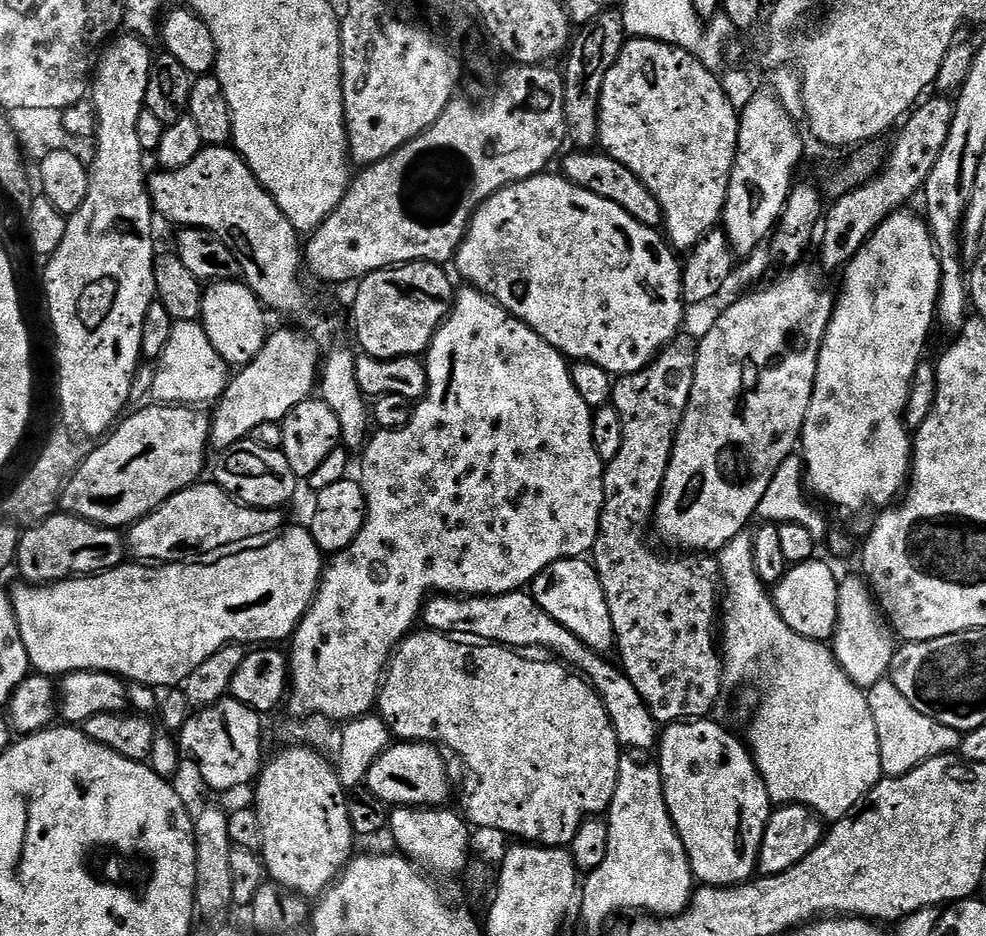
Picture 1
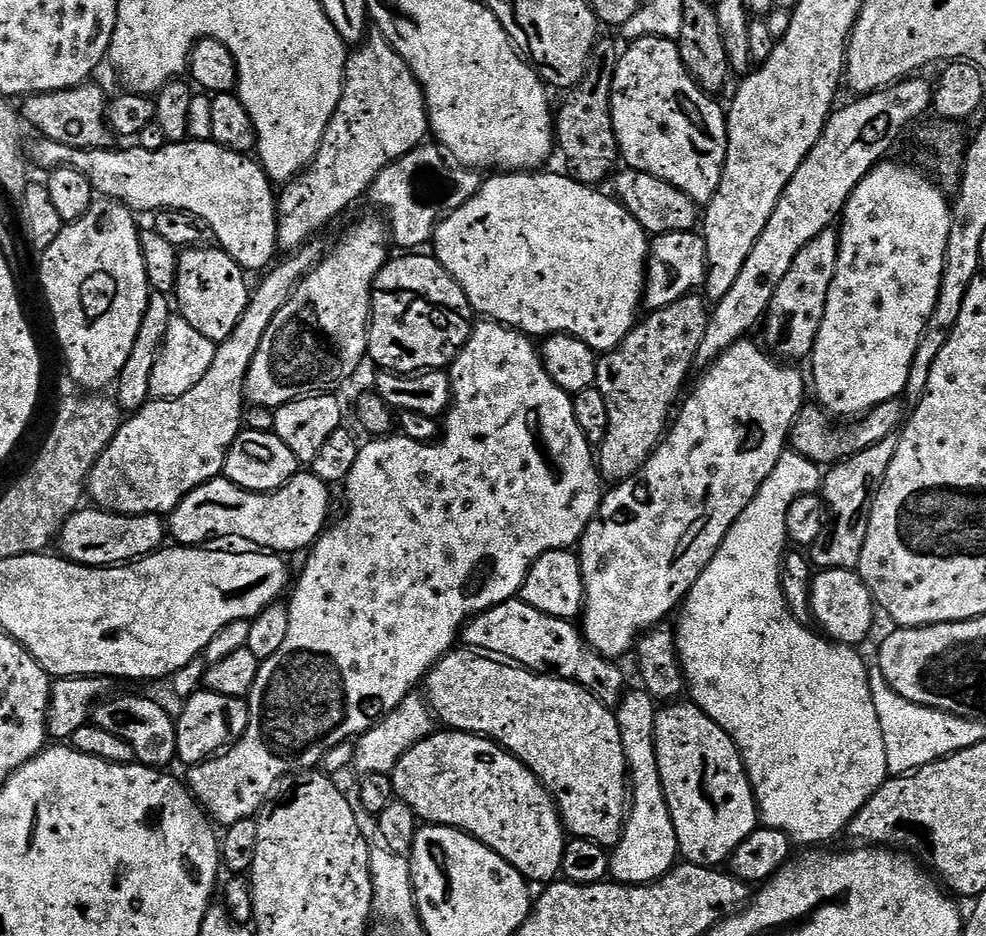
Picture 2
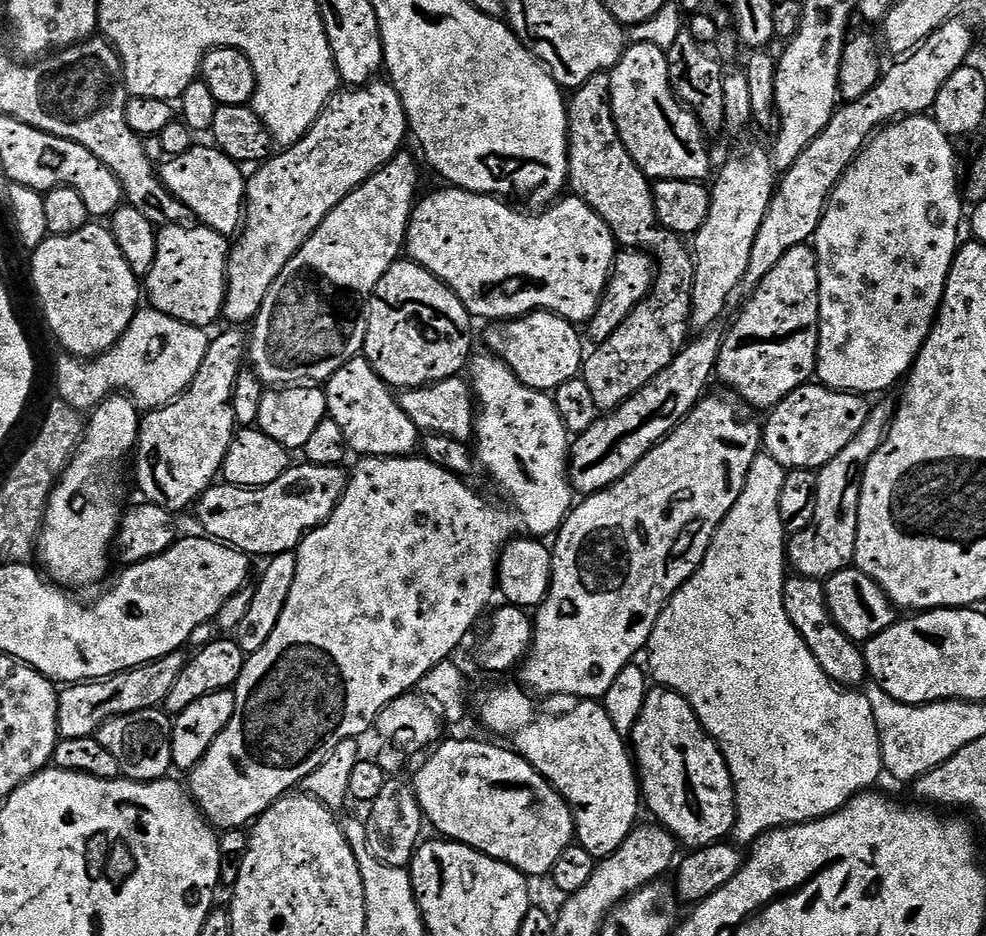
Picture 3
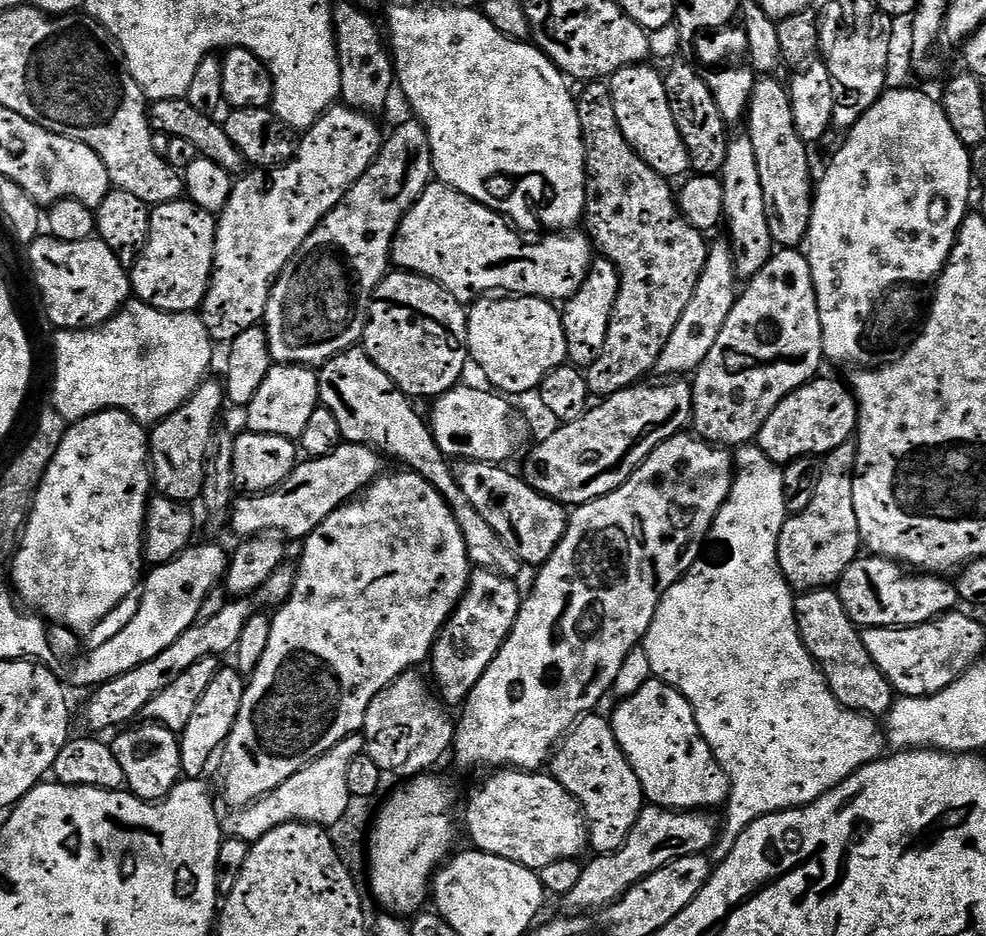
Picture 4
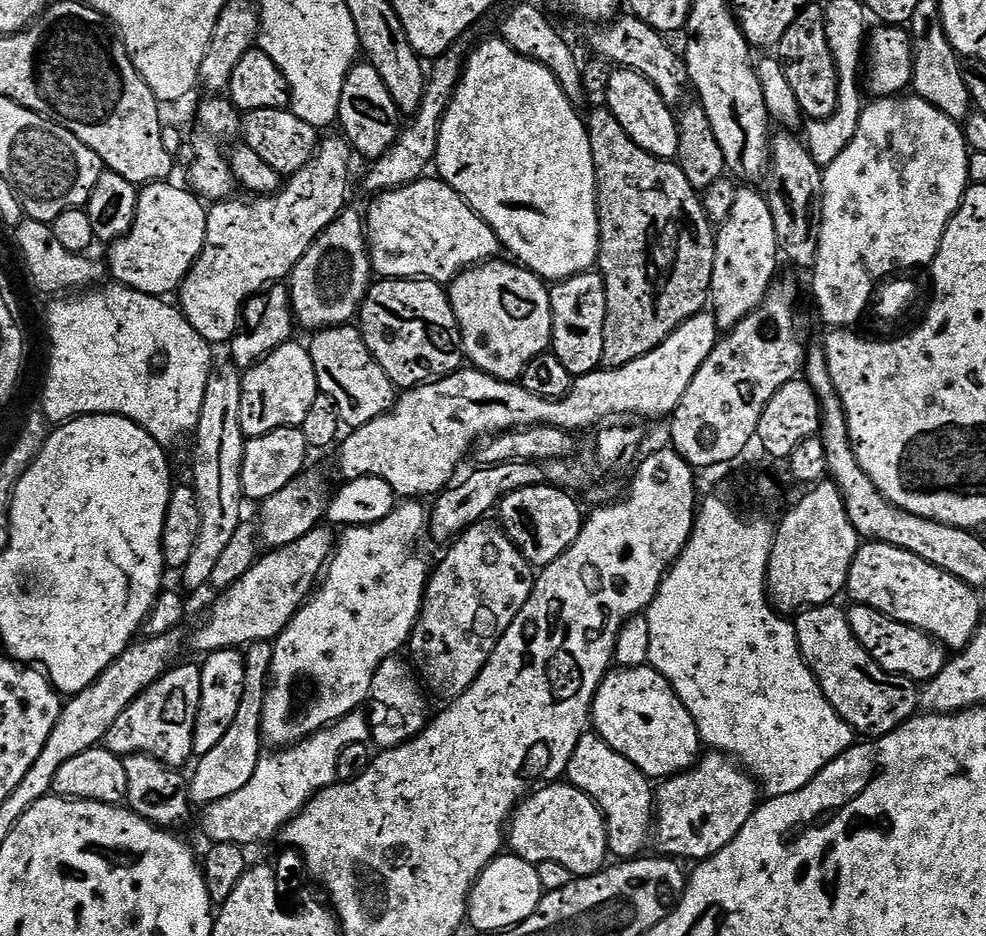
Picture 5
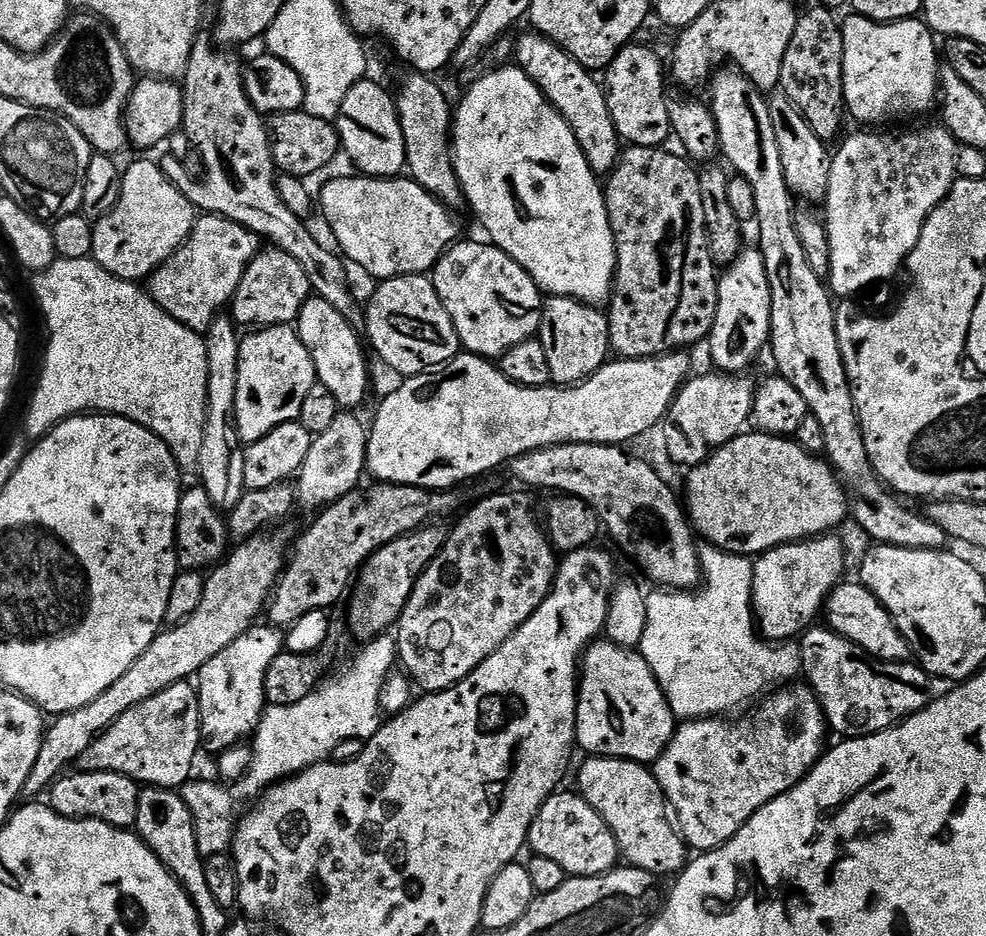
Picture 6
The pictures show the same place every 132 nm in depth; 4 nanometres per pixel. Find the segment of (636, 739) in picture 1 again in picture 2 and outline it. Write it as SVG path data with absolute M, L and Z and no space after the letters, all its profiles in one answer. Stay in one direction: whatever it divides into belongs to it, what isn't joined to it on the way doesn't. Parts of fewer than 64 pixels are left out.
M519 598L507 600L504 604L471 617L458 640L465 649L511 662L529 672L551 674L559 680L575 680L610 709L615 709L626 691L624 676L616 665L619 663L589 648L573 621L542 614L542 610L534 610L534 606Z

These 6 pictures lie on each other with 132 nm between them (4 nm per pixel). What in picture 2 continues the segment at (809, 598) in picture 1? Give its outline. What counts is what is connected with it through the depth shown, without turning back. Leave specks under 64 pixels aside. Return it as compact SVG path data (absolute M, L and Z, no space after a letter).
M825 568L817 571L810 581L810 616L824 629L829 641L849 646L860 646L872 628L874 601L868 593L859 571L850 568Z

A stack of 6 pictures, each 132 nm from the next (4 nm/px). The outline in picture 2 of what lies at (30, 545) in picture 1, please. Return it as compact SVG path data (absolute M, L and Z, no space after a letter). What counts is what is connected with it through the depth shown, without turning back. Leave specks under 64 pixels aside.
M84 506L66 518L61 526L58 552L64 559L88 568L110 568L143 560L160 551L165 543L164 536L166 540L166 524L159 515L119 516L116 512L105 512L95 506Z

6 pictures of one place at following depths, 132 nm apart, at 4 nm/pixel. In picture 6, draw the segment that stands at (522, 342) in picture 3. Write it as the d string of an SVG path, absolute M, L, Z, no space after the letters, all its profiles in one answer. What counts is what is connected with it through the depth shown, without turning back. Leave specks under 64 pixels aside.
M463 240L453 244L445 252L432 269L430 279L442 306L446 306L446 314L450 314L450 322L454 322L461 349L474 356L499 358L514 346L533 339L539 333L546 296L526 269L518 266L518 262L514 262L514 258L507 256L501 248L491 242L479 244L476 240Z

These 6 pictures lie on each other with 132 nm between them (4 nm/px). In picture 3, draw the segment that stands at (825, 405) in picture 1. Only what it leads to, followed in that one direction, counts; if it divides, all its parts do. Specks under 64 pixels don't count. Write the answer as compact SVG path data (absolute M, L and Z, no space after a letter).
M931 115L891 121L865 144L834 186L814 237L820 299L816 376L828 388L869 394L884 392L896 383L897 387L932 333L952 259L962 240L960 219L966 216L962 184L956 181L956 152L952 144Z

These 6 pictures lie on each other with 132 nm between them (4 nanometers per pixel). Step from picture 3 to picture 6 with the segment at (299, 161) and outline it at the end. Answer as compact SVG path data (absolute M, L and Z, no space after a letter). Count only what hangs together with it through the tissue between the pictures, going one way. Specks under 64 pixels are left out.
M201 215L186 243L161 268L152 271L146 281L147 294L170 318L182 322L182 326L207 333L216 317L231 305L246 266L250 266L261 248L261 237L249 228L225 216Z

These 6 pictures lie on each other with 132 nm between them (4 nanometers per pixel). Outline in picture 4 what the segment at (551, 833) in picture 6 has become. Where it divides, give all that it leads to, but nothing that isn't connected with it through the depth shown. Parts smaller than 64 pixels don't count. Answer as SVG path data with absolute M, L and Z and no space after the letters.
M496 770L489 776L492 777L490 777L489 780L482 781L481 784L473 790L472 797L469 798L468 805L464 808L464 824L468 827L468 836L476 843L473 845L475 845L479 851L489 852L498 858L506 858L510 862L521 864L533 870L539 870L546 866L550 866L550 862L558 862L562 858L574 860L583 857L584 848L586 852L586 849L589 847L588 826L584 819L584 809L580 807L580 803L578 803L551 774L545 774L540 770Z

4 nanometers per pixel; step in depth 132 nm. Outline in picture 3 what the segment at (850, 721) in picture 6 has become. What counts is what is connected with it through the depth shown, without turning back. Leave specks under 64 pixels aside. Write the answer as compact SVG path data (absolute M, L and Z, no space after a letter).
M792 574L784 582L784 601L786 614L790 614L790 622L802 634L806 646L810 646L810 654L818 658L818 666L832 679L832 683L844 690L856 690L869 679L868 667L864 661L863 647L851 640L828 613L828 594L825 585L809 576Z

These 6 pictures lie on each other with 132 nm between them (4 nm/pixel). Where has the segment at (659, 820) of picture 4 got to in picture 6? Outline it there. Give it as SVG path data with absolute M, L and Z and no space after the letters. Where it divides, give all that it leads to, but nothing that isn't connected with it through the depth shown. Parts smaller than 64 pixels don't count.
M796 682L791 686L784 686L779 690L773 691L767 698L761 699L759 704L760 709L758 709L749 720L740 720L737 724L731 724L731 722L728 721L731 719L728 718L701 718L681 723L679 727L677 727L676 733L672 736L672 740L666 746L666 750L654 762L656 781L660 789L664 792L667 807L674 813L674 820L678 825L678 831L680 835L684 837L685 845L692 850L697 848L695 850L697 853L703 854L705 852L711 852L714 848L721 848L726 841L734 838L734 834L738 834L741 826L745 824L759 808L766 806L766 802L770 802L782 794L786 794L799 780L803 780L804 777L808 775L809 770L815 766L817 760L819 760L826 751L826 743L824 744L824 732L826 733L824 711L820 709L820 699L818 699L811 688L805 686L803 683Z

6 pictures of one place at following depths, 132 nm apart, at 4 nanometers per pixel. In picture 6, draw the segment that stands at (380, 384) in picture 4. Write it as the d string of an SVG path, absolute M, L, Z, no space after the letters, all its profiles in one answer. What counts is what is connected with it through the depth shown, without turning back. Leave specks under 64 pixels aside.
M315 294L302 306L294 327L302 346L306 346L310 358L314 358L317 381L338 398L341 409L359 409L359 404L368 396L368 360L364 357L361 333L352 329L350 322L346 322L330 302Z

